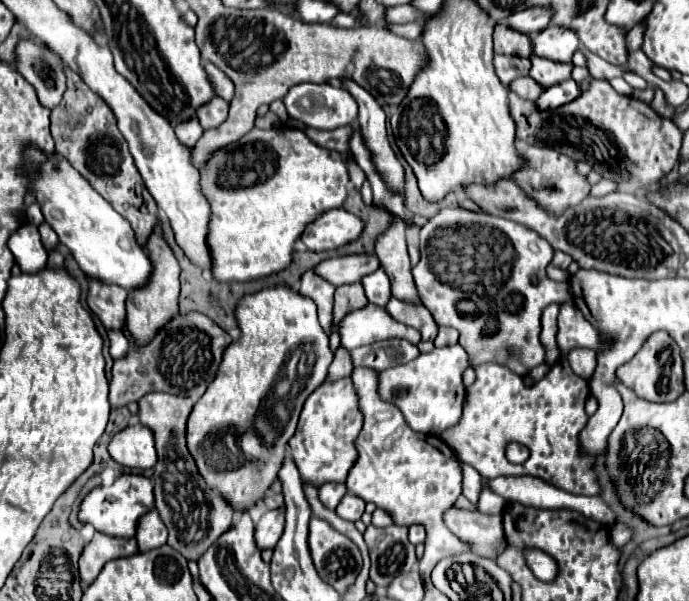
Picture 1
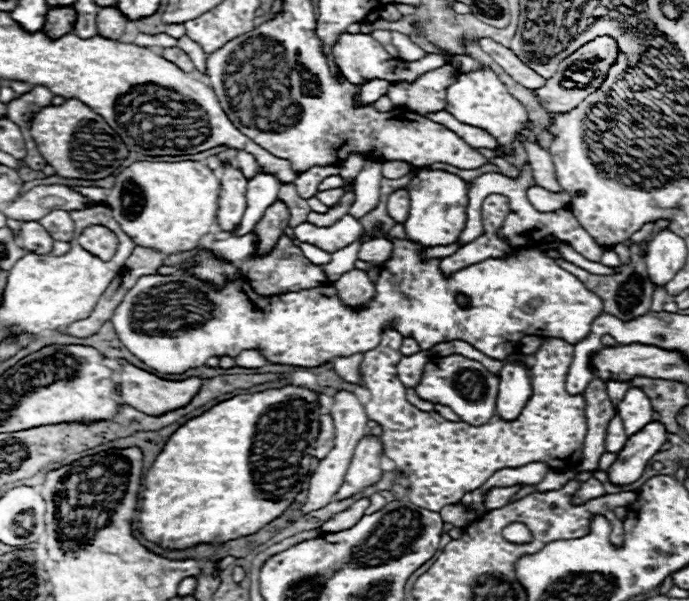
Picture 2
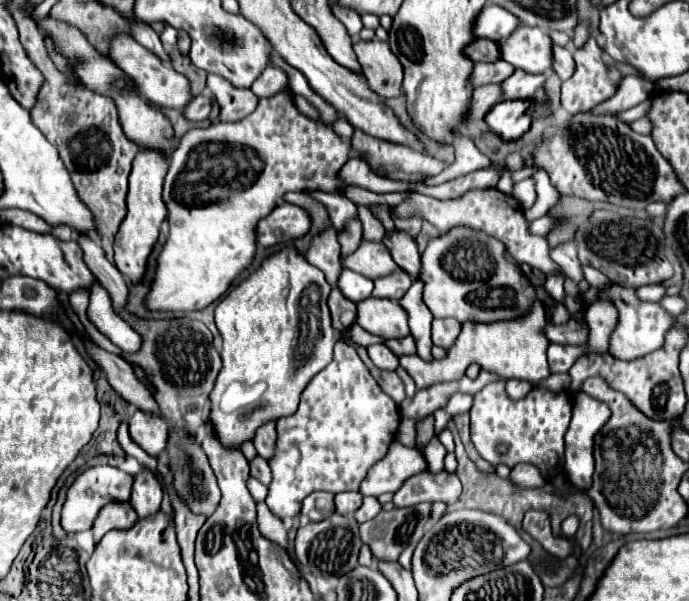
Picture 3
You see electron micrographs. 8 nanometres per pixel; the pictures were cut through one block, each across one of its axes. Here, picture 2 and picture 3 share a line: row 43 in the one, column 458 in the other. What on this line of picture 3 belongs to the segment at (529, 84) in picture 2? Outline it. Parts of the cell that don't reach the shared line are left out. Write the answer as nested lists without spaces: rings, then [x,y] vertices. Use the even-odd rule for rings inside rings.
[[[428,468],[408,478],[402,488],[394,494],[394,506],[406,508],[416,506],[418,502],[446,502],[454,504],[460,496],[462,484],[454,472],[432,474]]]

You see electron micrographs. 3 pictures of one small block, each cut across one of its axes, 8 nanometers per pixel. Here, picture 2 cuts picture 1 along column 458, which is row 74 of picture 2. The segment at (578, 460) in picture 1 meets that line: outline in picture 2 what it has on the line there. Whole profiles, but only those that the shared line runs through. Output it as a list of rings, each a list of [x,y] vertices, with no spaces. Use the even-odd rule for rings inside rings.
[[[442,66],[416,78],[416,82],[398,82],[388,86],[388,96],[394,106],[404,106],[410,112],[426,116],[446,108],[446,88],[458,78],[458,70]]]

